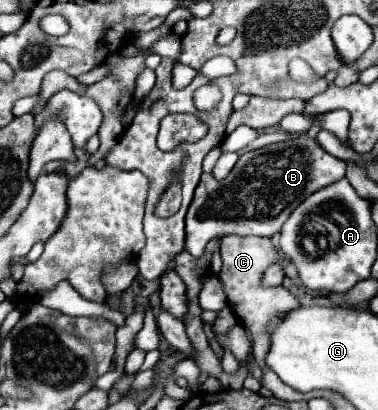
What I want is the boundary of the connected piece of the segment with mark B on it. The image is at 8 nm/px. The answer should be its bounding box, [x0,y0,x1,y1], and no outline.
[184,134,346,258]

